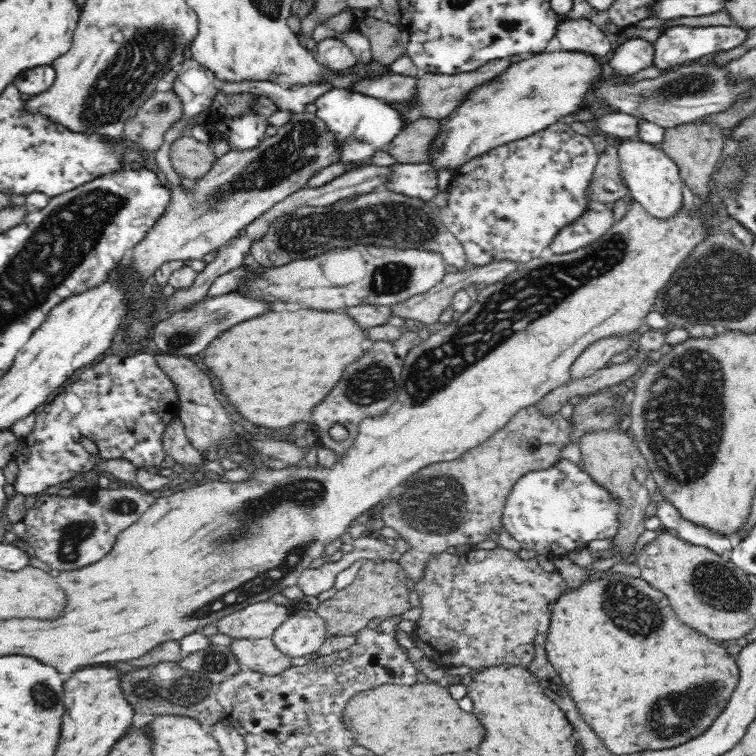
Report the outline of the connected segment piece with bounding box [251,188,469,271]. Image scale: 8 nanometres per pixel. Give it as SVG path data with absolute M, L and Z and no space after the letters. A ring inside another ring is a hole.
M372 190L371 192L358 197L349 203L332 203L326 206L300 206L292 214L284 214L271 224L267 234L260 240L254 241L251 247L251 256L258 264L268 267L277 267L292 260L302 260L302 258L316 258L324 250L338 248L338 246L348 246L348 244L370 244L370 246L386 246L387 248L398 248L408 250L408 248L430 250L443 255L449 269L463 270L467 268L468 260L463 247L448 228L444 226L439 218L436 208L429 202L416 198L410 198L404 194L392 192L390 190Z

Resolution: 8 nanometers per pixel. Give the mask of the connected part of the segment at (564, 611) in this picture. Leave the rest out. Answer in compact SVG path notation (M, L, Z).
M606 573L602 578L596 580L588 580L584 582L580 588L576 590L569 589L568 592L560 594L558 600L552 606L552 614L550 618L550 626L544 642L544 650L548 662L560 674L564 686L568 688L570 696L574 698L582 718L592 726L594 733L605 747L615 755L631 755L645 750L664 750L664 748L672 748L672 746L680 746L696 736L700 736L704 730L708 730L708 726L714 722L714 718L718 718L718 714L724 710L724 706L730 700L732 690L736 688L739 681L739 668L736 661L726 651L726 648L718 645L707 636L702 636L696 630L690 630L688 626L684 626L684 622L678 620L678 616L674 614L674 609L668 600L668 597L660 590L656 590L650 586L641 577L630 577L622 573Z

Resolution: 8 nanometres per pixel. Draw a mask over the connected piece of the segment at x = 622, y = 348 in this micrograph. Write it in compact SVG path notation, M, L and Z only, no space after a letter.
M628 333L626 336L609 336L593 342L570 368L571 380L588 378L596 370L611 364L610 359L616 354L625 353L632 342L638 342L639 333Z

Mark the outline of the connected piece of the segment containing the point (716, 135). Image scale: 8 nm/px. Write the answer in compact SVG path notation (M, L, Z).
M699 119L688 124L680 124L674 128L665 129L663 141L658 144L661 149L678 165L682 180L690 187L690 190L701 200L706 200L708 196L708 184L710 176L720 160L725 137L723 130L713 122L703 122Z

